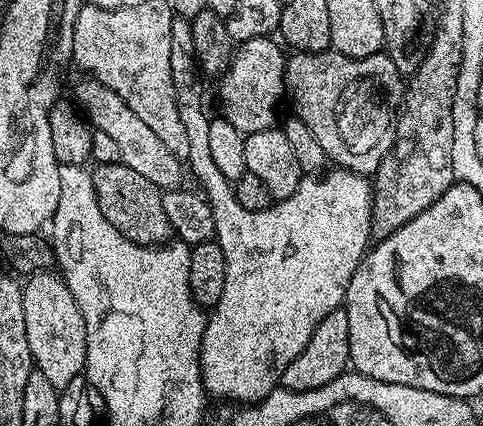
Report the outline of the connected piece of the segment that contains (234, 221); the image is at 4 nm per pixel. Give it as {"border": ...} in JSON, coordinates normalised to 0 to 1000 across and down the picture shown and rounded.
{"border":[[[362,38],[356,47],[356,207],[364,216],[364,263],[373,263],[381,310],[389,310],[391,401],[395,394],[418,425],[416,453],[447,516],[443,559],[455,573],[468,613],[464,685],[455,685],[455,704],[433,730],[414,817],[418,908],[437,937],[524,948],[561,925],[578,904],[588,864],[596,864],[596,854],[629,826],[629,808],[646,798],[654,761],[663,761],[679,732],[702,725],[714,711],[720,667],[770,568],[766,509],[774,451],[764,415],[692,394],[673,413],[627,415],[605,460],[569,472],[538,498],[513,498],[513,488],[480,479],[478,439],[453,411],[431,347],[431,300],[439,277],[435,268],[427,270],[418,190],[422,183],[402,134],[393,45]]]}

